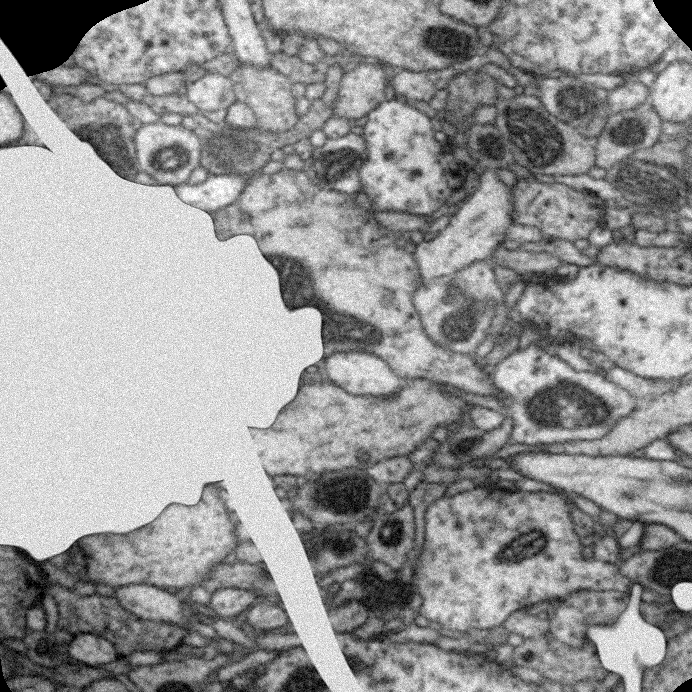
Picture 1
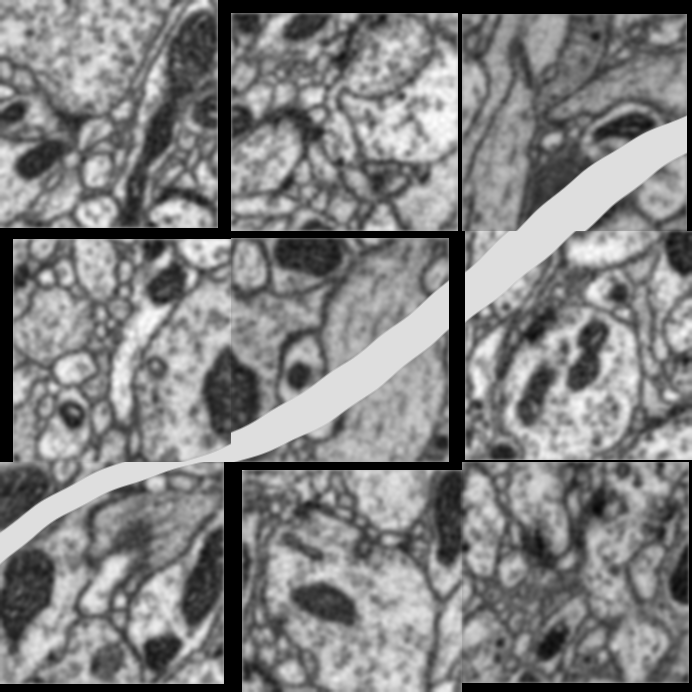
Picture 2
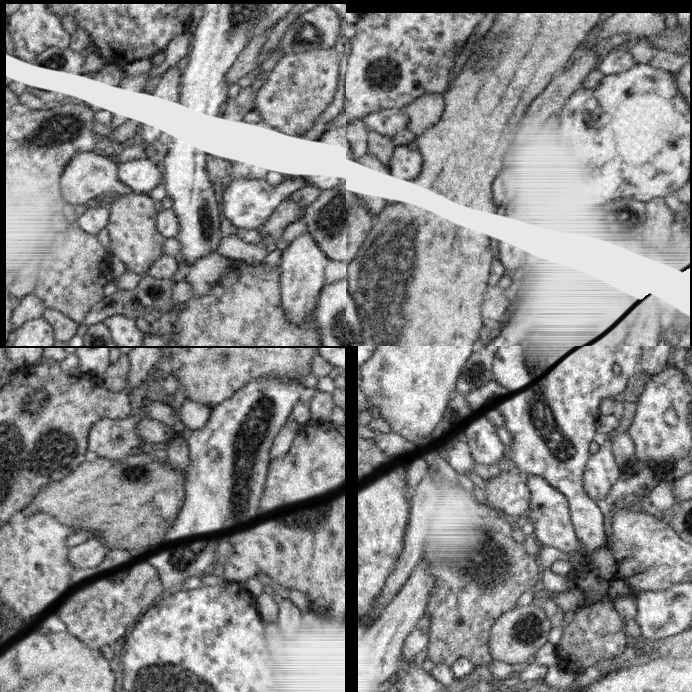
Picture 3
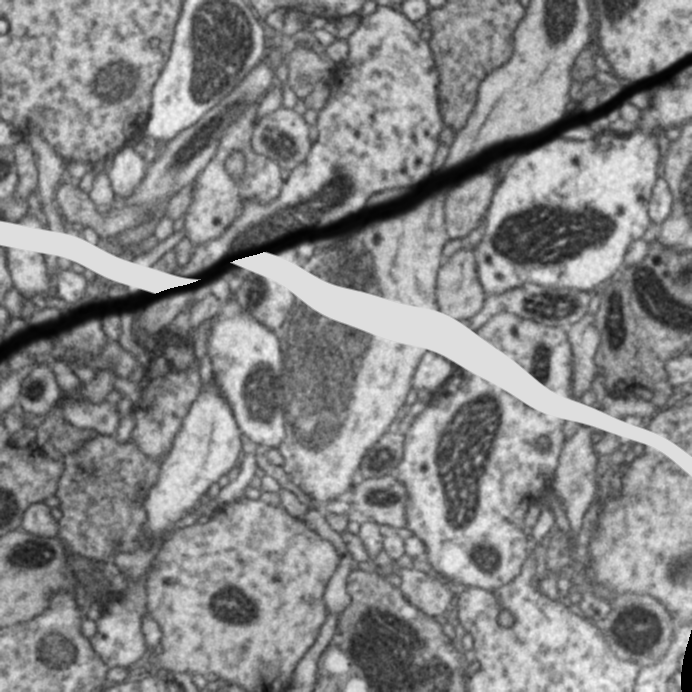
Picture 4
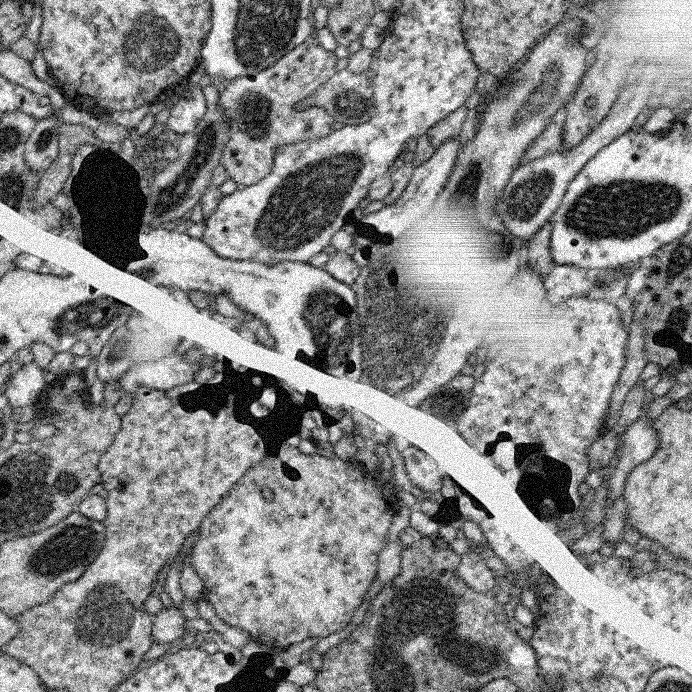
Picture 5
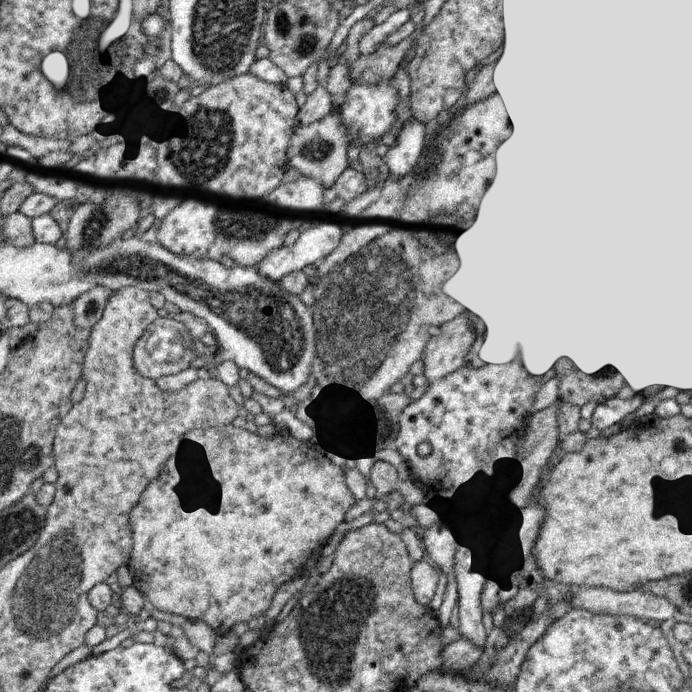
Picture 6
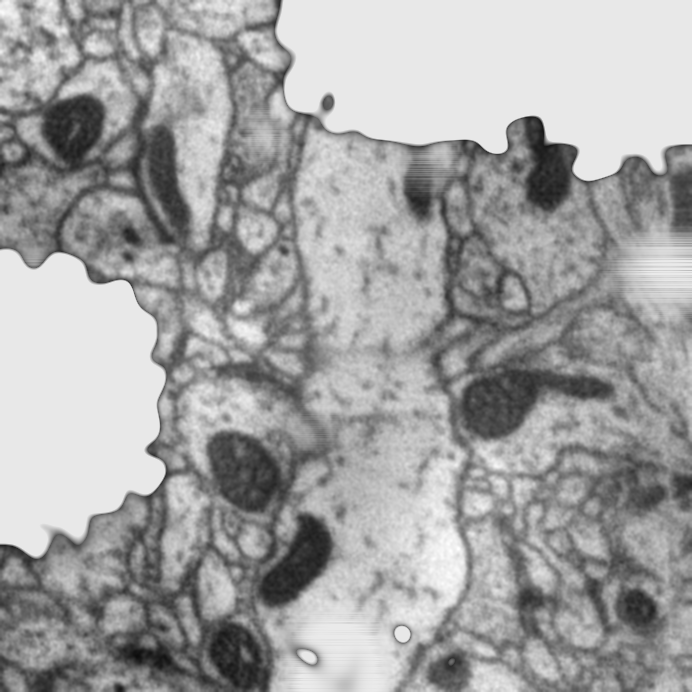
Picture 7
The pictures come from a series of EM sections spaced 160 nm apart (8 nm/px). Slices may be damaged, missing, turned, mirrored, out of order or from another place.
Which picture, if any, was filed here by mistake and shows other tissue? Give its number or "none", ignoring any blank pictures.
7

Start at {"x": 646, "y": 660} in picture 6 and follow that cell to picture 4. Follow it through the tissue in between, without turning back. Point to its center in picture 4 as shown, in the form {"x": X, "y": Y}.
{"x": 554, "y": 667}

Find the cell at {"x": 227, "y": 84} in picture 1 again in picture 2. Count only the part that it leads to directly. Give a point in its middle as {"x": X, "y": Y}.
{"x": 18, "y": 383}

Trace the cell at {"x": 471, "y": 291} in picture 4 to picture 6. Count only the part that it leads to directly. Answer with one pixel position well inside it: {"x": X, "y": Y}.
{"x": 446, "y": 350}

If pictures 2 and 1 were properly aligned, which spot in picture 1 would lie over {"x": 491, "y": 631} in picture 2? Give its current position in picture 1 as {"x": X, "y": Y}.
{"x": 187, "y": 631}

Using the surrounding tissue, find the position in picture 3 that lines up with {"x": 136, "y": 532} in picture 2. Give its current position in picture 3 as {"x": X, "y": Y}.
{"x": 157, "y": 480}

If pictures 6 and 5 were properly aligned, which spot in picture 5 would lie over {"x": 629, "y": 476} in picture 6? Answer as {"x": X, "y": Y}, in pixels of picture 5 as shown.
{"x": 691, "y": 444}

